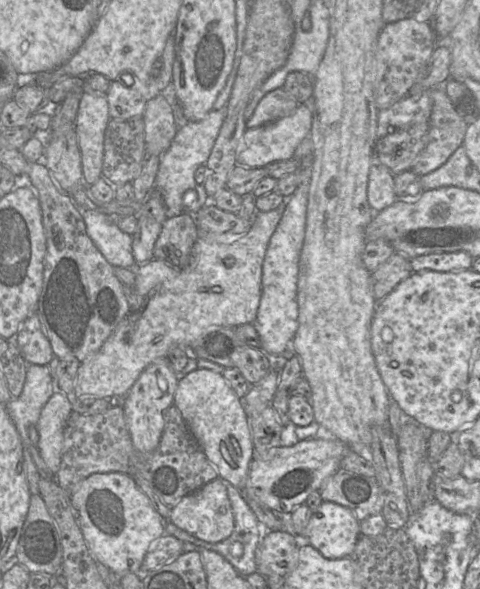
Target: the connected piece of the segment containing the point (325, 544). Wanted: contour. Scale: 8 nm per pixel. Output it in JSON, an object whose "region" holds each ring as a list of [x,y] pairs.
{"region":[[[323,500],[312,511],[305,534],[297,536],[297,542],[299,546],[312,545],[328,559],[337,559],[349,557],[360,536],[360,521],[349,508]]]}

